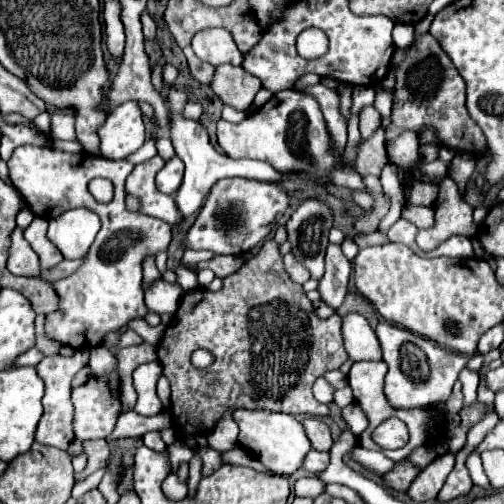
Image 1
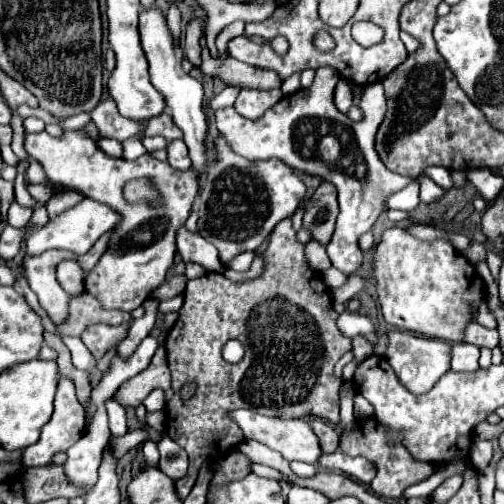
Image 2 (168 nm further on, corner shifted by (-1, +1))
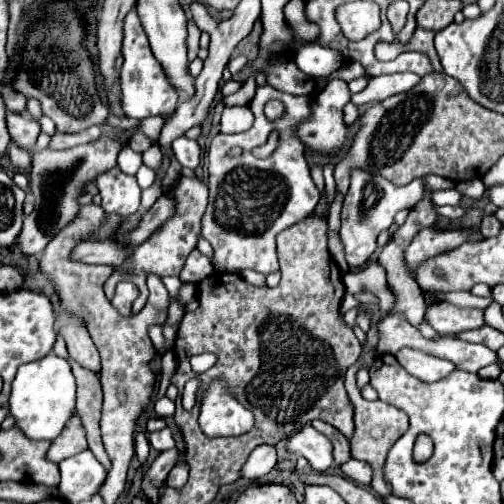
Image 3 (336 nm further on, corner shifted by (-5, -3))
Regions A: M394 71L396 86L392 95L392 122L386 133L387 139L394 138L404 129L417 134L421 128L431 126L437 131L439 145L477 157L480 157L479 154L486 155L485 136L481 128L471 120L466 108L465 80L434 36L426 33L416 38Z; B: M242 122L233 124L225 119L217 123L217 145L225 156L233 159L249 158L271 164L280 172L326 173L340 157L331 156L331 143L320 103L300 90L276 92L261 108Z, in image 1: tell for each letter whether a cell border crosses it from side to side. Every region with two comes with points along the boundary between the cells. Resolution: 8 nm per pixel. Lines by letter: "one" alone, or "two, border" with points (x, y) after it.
A: one
B: one

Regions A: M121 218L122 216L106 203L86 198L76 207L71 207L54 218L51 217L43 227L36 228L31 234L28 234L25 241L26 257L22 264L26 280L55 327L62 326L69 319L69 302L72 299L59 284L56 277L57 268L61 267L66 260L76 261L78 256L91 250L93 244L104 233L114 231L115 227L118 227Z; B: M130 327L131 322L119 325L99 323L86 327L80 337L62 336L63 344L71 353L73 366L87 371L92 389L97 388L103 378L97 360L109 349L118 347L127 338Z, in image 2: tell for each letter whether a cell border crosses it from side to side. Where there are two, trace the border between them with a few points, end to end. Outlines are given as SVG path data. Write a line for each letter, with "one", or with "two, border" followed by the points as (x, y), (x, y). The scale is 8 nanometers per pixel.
A: two, border (26, 256), (41, 253), (49, 248), (65, 248), (72, 250), (77, 256)
B: two, border (80, 337), (87, 349), (96, 360)

